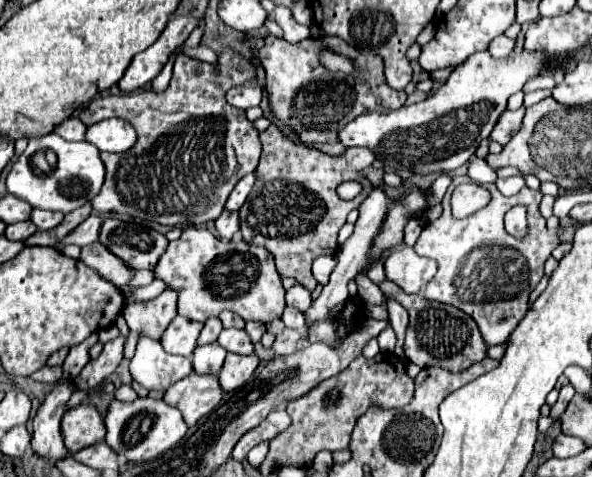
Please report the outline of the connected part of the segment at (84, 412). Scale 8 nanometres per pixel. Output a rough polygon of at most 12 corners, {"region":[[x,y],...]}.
{"region":[[93,403],[65,411],[61,433],[75,453],[105,439],[105,423]]}

